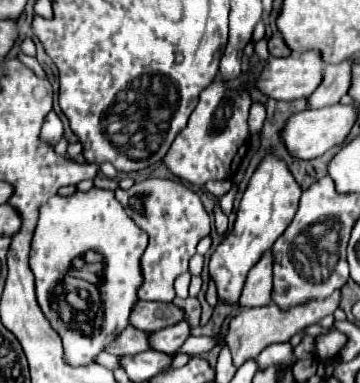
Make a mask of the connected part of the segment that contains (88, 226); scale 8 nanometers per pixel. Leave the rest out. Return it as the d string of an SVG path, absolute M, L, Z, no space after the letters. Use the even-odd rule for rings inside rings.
M92 188L88 192L74 192L72 196L54 196L38 208L38 224L32 238L30 268L36 276L38 304L60 334L64 344L66 362L74 366L94 362L94 356L102 352L114 336L128 326L128 314L134 306L138 284L142 284L138 258L148 244L148 236L130 216L122 204L114 198L112 190ZM94 250L104 258L104 270L98 284L96 306L88 300L66 300L64 276L72 268L72 260L84 252Z

